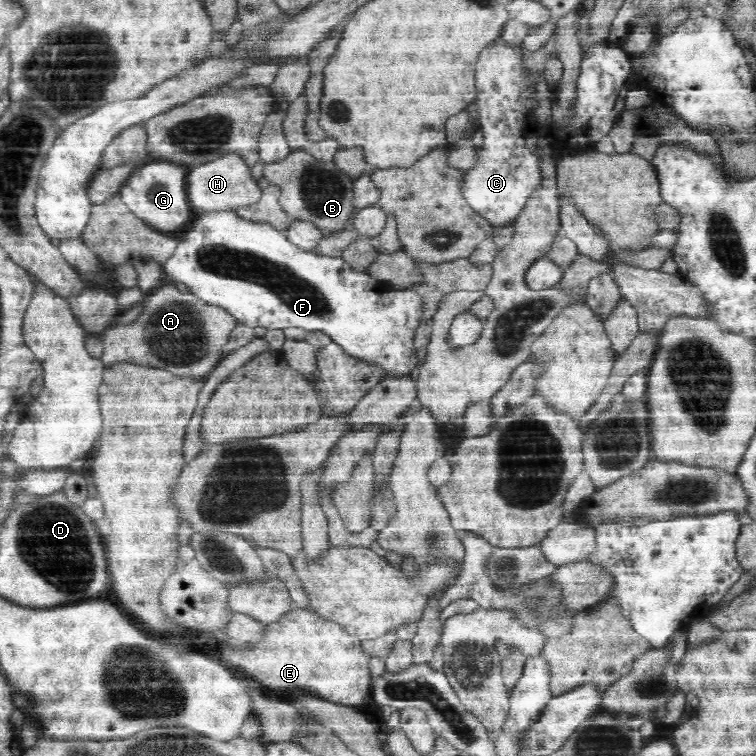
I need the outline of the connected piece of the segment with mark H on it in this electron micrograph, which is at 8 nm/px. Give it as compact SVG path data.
M231 152L224 156L190 169L187 176L188 198L193 210L211 211L216 209L237 209L258 202L262 188L252 174L252 166L240 153Z

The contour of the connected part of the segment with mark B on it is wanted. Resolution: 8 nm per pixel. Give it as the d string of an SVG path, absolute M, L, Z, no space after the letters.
M296 149L293 150L282 162L264 164L263 176L266 177L270 185L279 186L282 190L280 204L294 221L311 222L315 224L325 234L338 232L351 227L356 210L356 187L355 178L348 171L340 169L334 159L319 159L310 151Z

